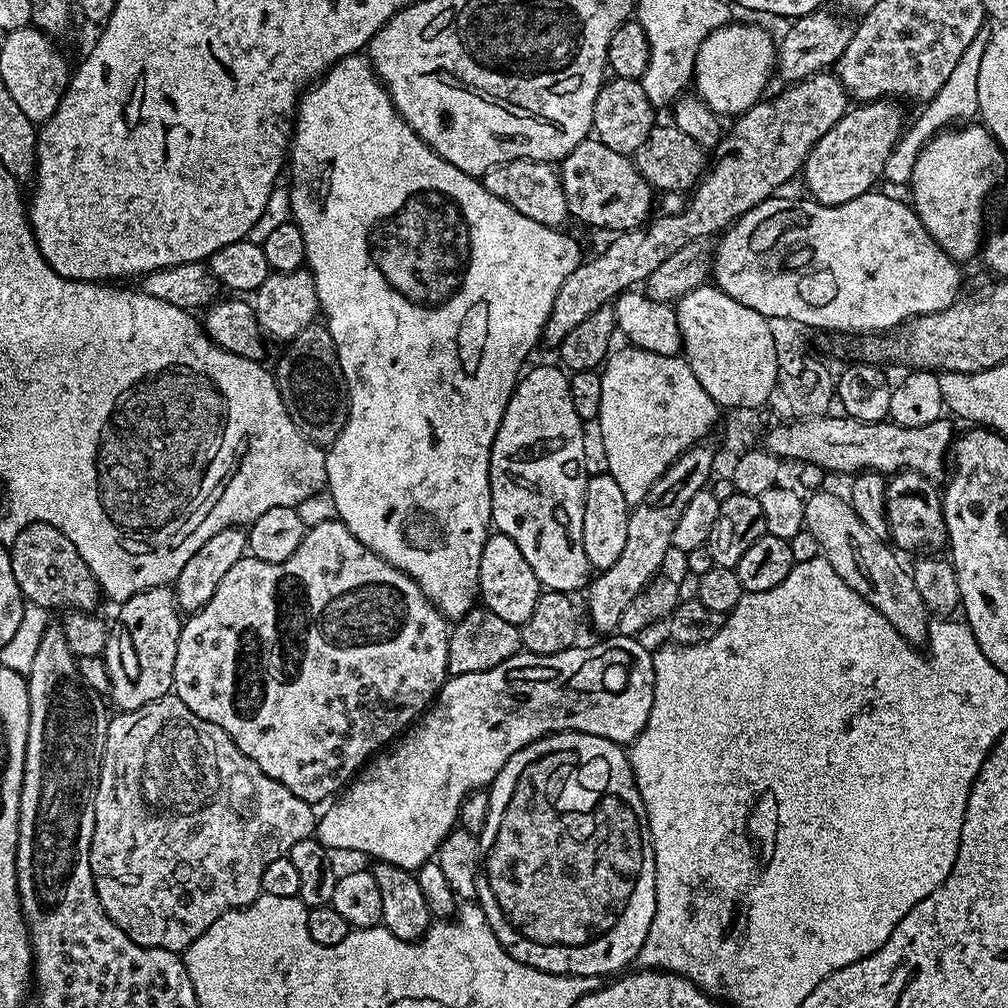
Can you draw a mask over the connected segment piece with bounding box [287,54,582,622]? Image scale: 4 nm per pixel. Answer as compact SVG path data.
M364 54L342 58L333 68L328 69L319 80L315 81L315 83L305 91L304 95L300 97L300 102L296 105L294 131L290 141L290 172L291 168L292 184L289 183L287 185L288 198L290 200L290 206L292 207L291 219L302 230L302 238L306 242L306 254L304 255L306 268L314 278L314 286L318 294L322 320L330 330L330 338L334 338L338 362L342 366L342 374L344 375L344 387L348 389L348 421L344 424L344 429L340 431L335 442L327 445L326 448L324 458L326 490L334 498L334 506L336 507L338 519L347 526L350 534L354 534L354 538L358 538L358 542L362 542L364 546L370 550L374 550L382 559L390 562L390 566L394 566L407 574L410 579L420 587L422 592L426 594L426 598L432 601L432 605L449 621L458 621L464 617L471 608L477 607L478 601L480 600L482 550L486 546L490 529L493 527L490 474L488 473L490 470L490 450L492 449L492 443L498 434L498 426L502 422L502 414L506 414L506 406L510 402L512 391L516 389L516 382L522 375L522 369L525 367L524 359L535 350L536 343L538 345L541 343L544 327L550 318L550 310L554 306L554 298L558 294L558 290L562 290L562 282L566 282L569 274L582 262L580 248L576 245L575 238L567 236L564 230L551 228L542 222L534 222L534 218L526 218L526 214L518 214L518 210L514 210L514 206L510 206L506 202L502 202L502 198L490 194L490 190L486 190L483 183L481 183L477 177L458 170L458 166L450 166L450 162L446 162L446 158L439 156L439 154L398 115L394 102L388 97L388 92L385 90L383 84L380 83L380 79L376 76L376 73L372 70L371 60Z

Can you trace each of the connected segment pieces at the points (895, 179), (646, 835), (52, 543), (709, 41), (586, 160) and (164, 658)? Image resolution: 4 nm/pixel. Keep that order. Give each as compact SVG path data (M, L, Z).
M987 27L978 30L974 42L970 42L970 46L966 46L966 54L962 54L962 58L958 58L958 66L954 66L954 70L950 73L950 78L946 78L942 90L938 90L938 94L934 94L934 98L921 107L924 109L921 110L920 117L913 124L911 121L903 129L901 138L894 146L894 150L884 167L883 179L885 181L907 185L912 179L914 162L918 162L918 154L928 145L928 141L937 132L943 132L945 128L959 125L961 122L971 121L979 113L978 73L982 67L982 54L986 54L989 35Z
M553 732L551 736L543 736L540 740L530 742L530 746L515 752L510 762L506 762L506 766L502 766L500 773L492 779L487 794L490 798L490 810L486 814L484 828L478 834L480 862L476 873L475 899L486 914L486 922L490 930L494 930L494 938L498 938L506 954L510 954L510 958L534 970L563 976L603 978L627 969L629 967L627 964L631 960L633 963L640 955L640 947L642 942L646 942L646 934L650 930L650 922L654 918L656 909L656 855L646 806L638 794L628 752L621 745L610 742L606 738L598 738L594 734Z
M28 524L10 542L10 566L14 566L14 582L18 582L20 595L30 604L49 610L75 610L90 612L102 600L100 582L94 578L90 566L82 562L82 554L53 524Z
M729 22L714 30L700 44L694 69L694 88L710 111L735 118L750 110L765 95L764 87L777 67L777 41L756 24Z
M589 138L574 146L574 150L570 150L570 154L559 161L558 171L562 190L566 194L568 215L573 221L581 220L592 228L605 228L608 234L619 234L631 228L639 228L653 215L654 189L648 185L646 178L642 178L642 174L638 174L635 163L629 157L618 154L618 150L610 150L610 146L601 140Z
M171 587L147 588L123 601L120 613L110 624L103 657L112 685L107 695L121 712L133 712L173 691L174 658L178 658L178 638L182 613L176 607Z

